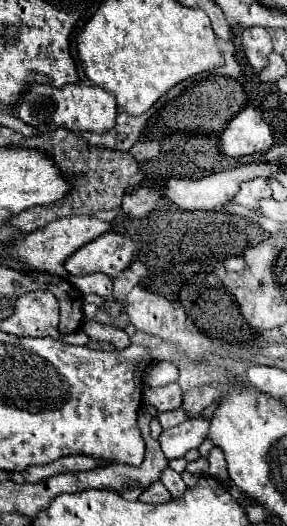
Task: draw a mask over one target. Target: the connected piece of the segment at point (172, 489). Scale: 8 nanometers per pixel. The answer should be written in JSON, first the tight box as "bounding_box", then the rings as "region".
{"bounding_box":[162,468,186,498],"region":[[[166,468],[166,472],[162,472],[162,484],[168,488],[172,498],[182,496],[182,492],[186,490],[186,484],[184,484],[182,476],[178,472],[174,472],[172,468]]]}

